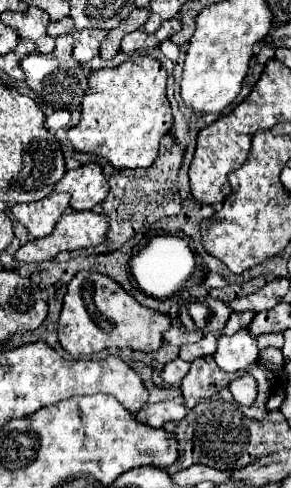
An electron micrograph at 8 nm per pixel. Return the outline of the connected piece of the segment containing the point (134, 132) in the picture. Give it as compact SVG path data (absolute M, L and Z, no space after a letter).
M134 55L114 69L98 69L88 77L90 89L82 97L80 123L68 129L72 147L106 159L116 169L150 167L160 139L172 127L172 109L166 99L166 69L150 57Z

